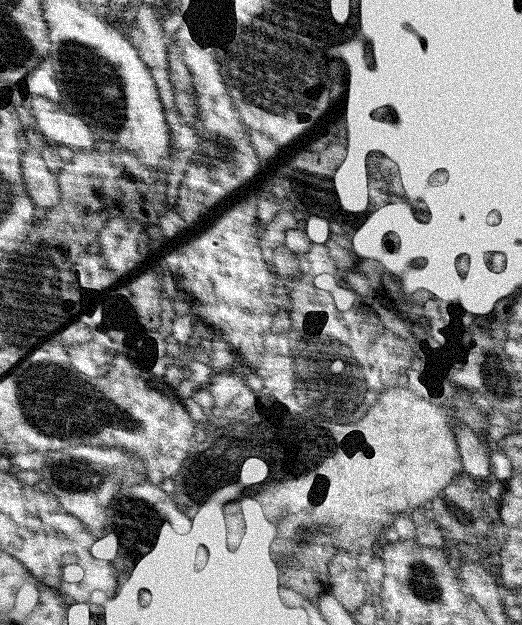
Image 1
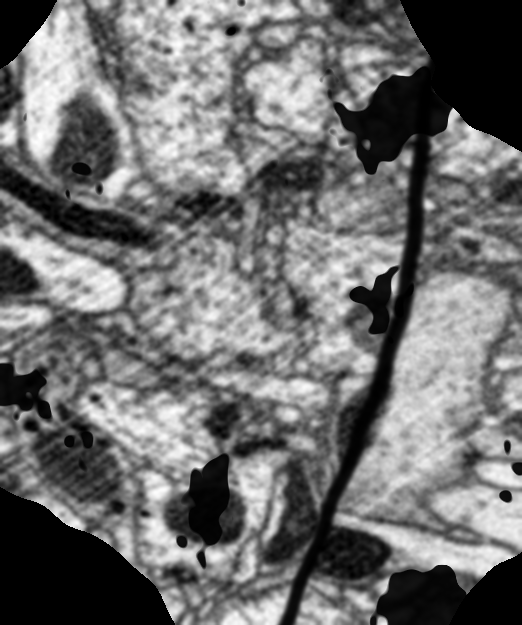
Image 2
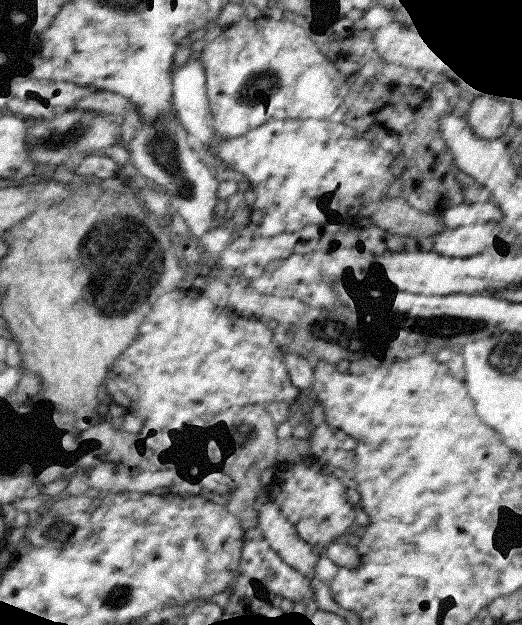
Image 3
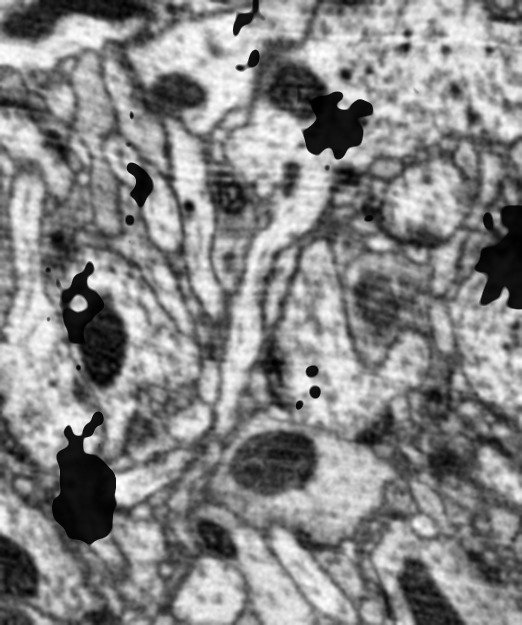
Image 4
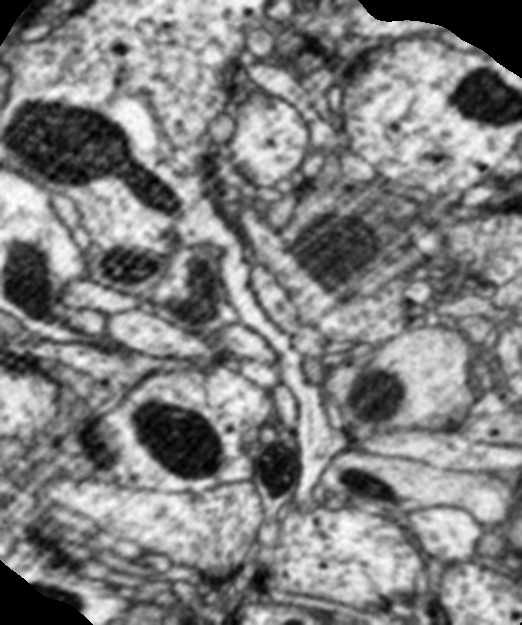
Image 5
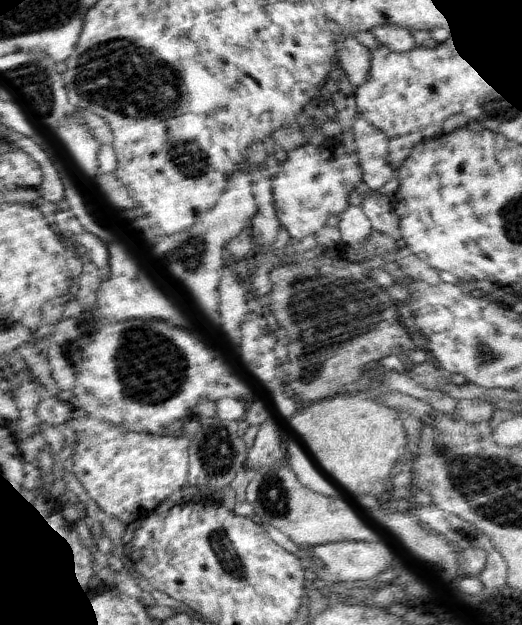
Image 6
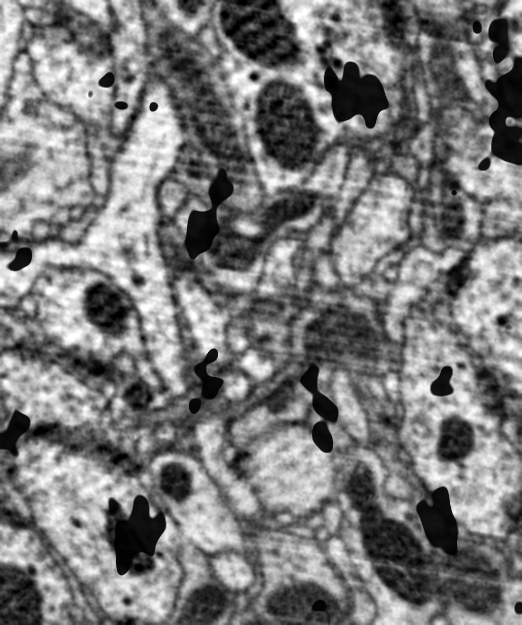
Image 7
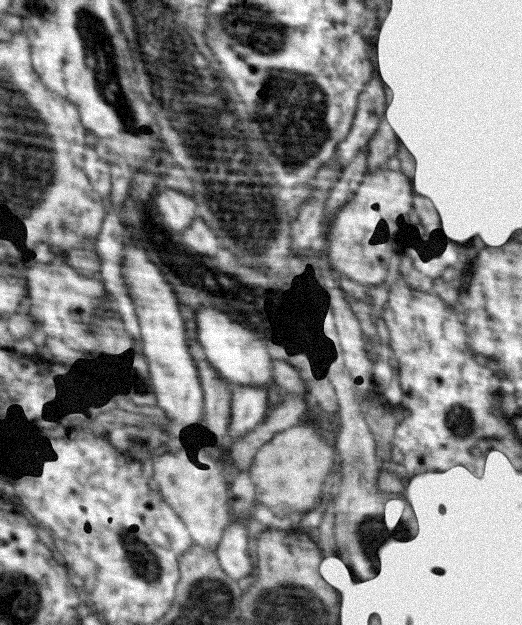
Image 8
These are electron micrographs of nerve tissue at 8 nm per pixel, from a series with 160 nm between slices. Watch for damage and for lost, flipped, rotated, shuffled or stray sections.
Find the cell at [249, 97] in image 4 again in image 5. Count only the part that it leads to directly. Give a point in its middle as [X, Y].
[16, 260]

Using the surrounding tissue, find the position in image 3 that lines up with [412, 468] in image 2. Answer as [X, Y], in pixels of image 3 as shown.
[28, 237]

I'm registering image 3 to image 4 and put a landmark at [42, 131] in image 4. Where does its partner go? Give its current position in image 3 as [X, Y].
[499, 182]

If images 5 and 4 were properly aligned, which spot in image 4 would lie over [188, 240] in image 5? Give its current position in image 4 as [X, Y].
[272, 205]

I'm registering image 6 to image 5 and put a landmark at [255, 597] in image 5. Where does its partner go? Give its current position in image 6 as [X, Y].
[133, 569]

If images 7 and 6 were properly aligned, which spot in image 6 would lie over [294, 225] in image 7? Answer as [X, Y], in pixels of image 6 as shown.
[222, 242]

